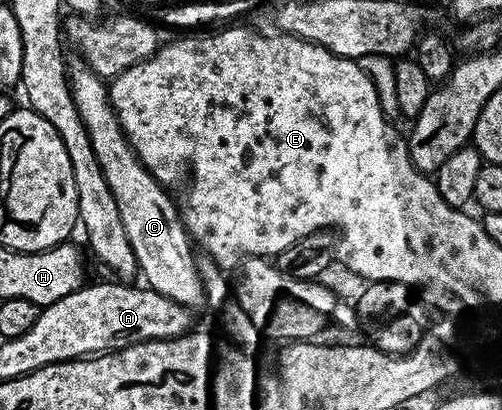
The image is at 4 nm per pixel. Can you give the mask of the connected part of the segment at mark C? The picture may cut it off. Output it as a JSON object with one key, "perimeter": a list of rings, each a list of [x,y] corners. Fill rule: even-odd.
{"perimeter":[[[79,66],[76,72],[74,69],[69,79],[73,102],[77,104],[81,122],[85,122],[85,130],[89,130],[93,154],[97,154],[97,162],[103,167],[105,182],[109,182],[109,190],[113,190],[113,198],[117,198],[117,210],[121,210],[121,222],[125,222],[125,234],[129,234],[129,246],[133,246],[142,279],[147,279],[144,280],[146,287],[165,294],[165,298],[173,298],[173,302],[186,308],[202,309],[205,301],[203,283],[195,265],[197,252],[183,225],[180,209],[177,204],[175,208],[167,193],[170,191],[151,175],[127,141],[111,105],[105,80],[86,66]]]}

